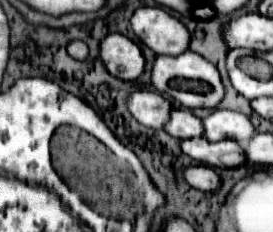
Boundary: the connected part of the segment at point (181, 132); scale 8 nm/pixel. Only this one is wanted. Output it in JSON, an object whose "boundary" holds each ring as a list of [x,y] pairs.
{"boundary":[[[174,108],[170,112],[168,122],[164,124],[164,132],[178,140],[184,140],[184,138],[198,138],[202,136],[204,130],[202,130],[202,120],[196,118],[190,110]]]}

